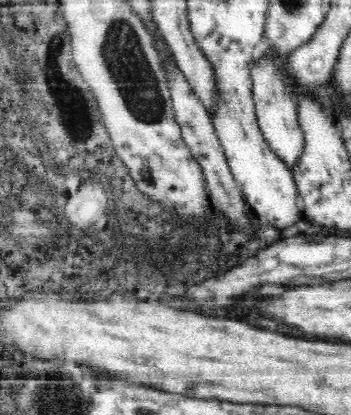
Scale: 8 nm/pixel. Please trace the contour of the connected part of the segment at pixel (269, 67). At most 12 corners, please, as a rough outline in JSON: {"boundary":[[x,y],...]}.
{"boundary":[[264,55],[251,65],[265,142],[292,173],[304,155],[290,80]]}

